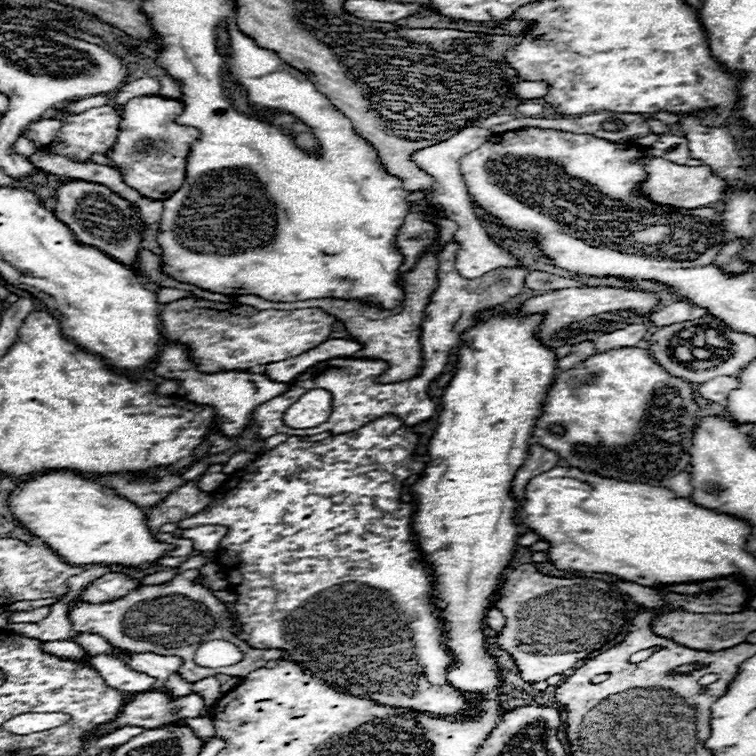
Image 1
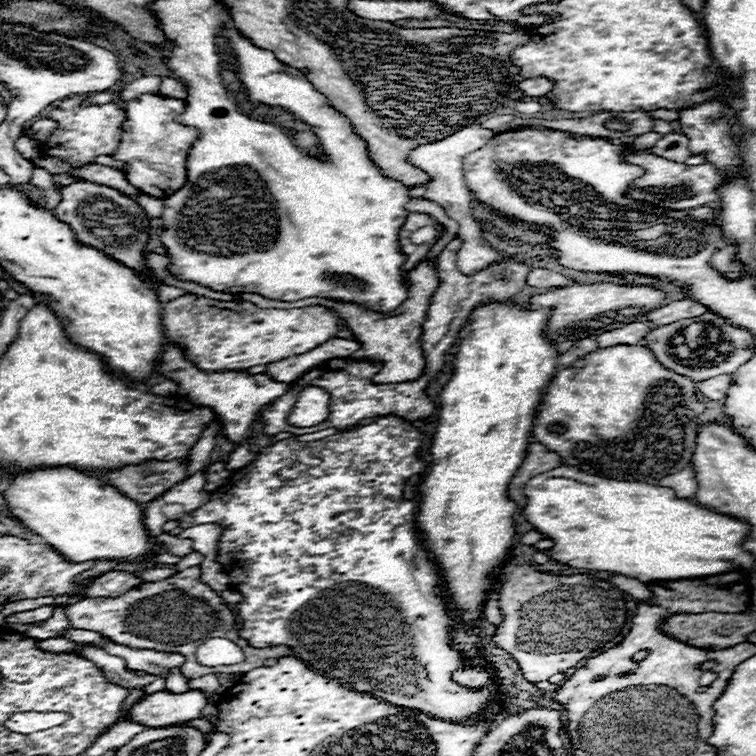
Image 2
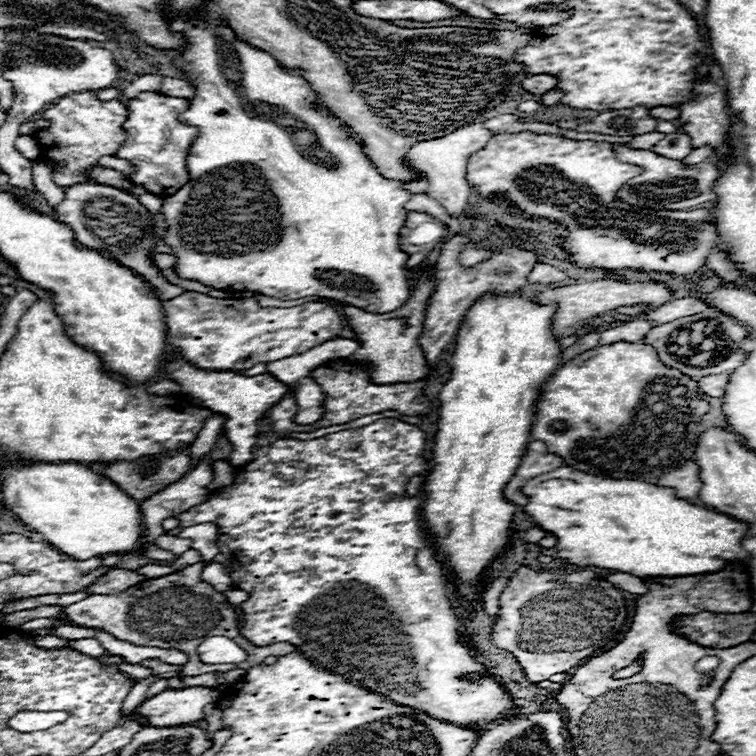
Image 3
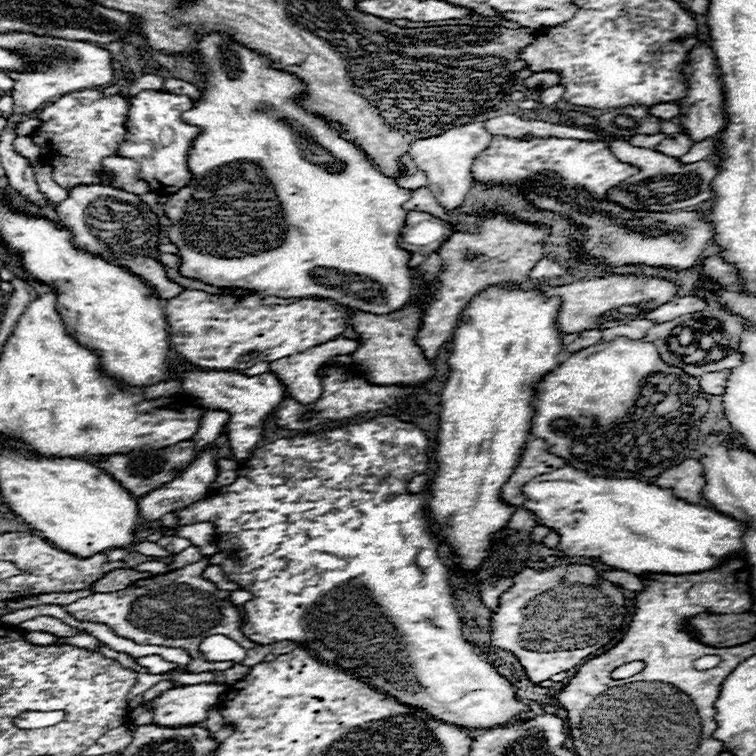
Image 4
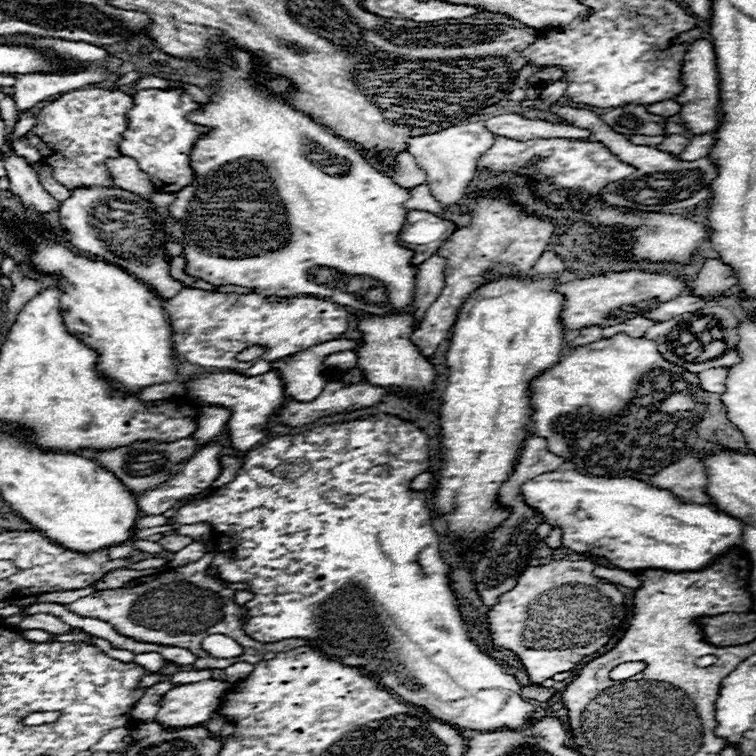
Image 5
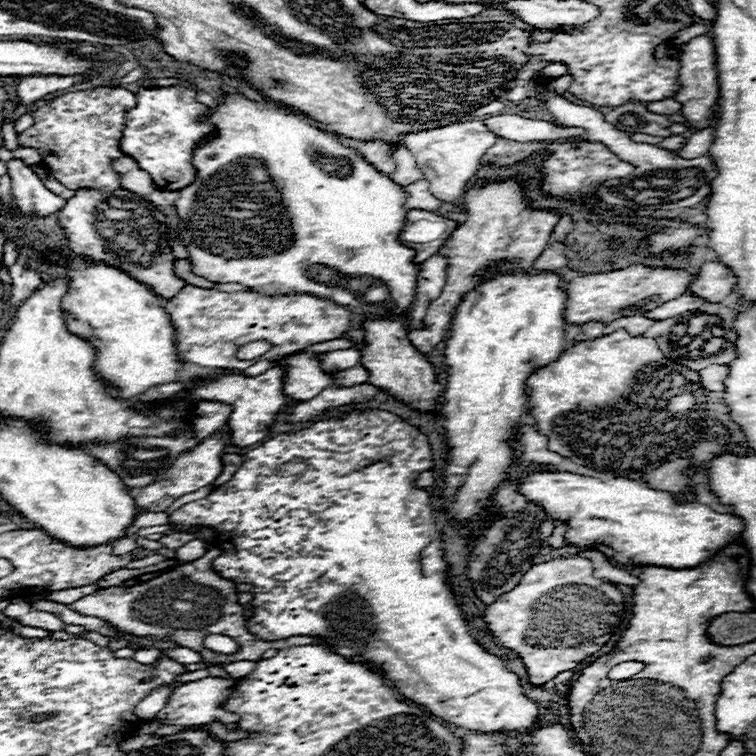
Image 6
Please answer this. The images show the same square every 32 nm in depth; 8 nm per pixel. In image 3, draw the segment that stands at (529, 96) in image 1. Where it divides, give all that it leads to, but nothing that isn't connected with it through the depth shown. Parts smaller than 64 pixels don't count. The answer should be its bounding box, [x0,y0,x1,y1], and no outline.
[520,74,556,96]

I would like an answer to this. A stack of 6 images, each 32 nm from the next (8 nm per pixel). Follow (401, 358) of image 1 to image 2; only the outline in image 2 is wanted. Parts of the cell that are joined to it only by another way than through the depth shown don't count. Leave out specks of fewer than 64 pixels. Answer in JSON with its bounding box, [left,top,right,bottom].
[238,258,438,384]

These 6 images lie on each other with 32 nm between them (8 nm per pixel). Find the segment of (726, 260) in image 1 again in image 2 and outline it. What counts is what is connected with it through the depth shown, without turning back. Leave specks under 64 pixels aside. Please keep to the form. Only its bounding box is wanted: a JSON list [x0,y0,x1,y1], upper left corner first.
[710,244,746,278]

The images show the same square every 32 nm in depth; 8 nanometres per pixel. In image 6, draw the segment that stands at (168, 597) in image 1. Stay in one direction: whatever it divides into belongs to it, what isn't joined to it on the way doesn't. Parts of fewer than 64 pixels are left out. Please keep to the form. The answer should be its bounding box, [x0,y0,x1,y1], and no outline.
[68,546,316,666]

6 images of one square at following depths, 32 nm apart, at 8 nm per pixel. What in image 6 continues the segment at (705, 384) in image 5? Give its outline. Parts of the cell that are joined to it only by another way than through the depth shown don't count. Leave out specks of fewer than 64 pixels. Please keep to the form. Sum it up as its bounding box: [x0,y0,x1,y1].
[700,366,728,392]

